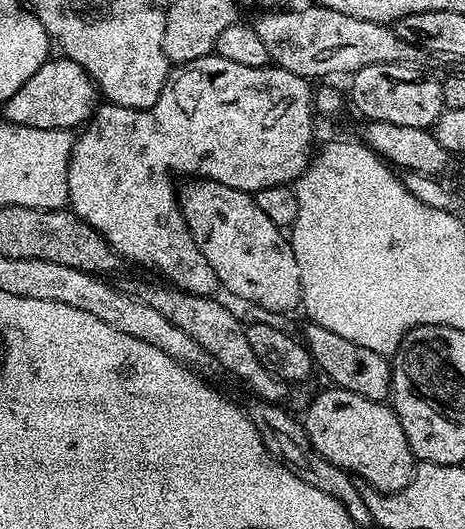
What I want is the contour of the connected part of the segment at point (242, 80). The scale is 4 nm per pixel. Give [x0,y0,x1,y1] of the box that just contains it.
[68,53,316,296]

